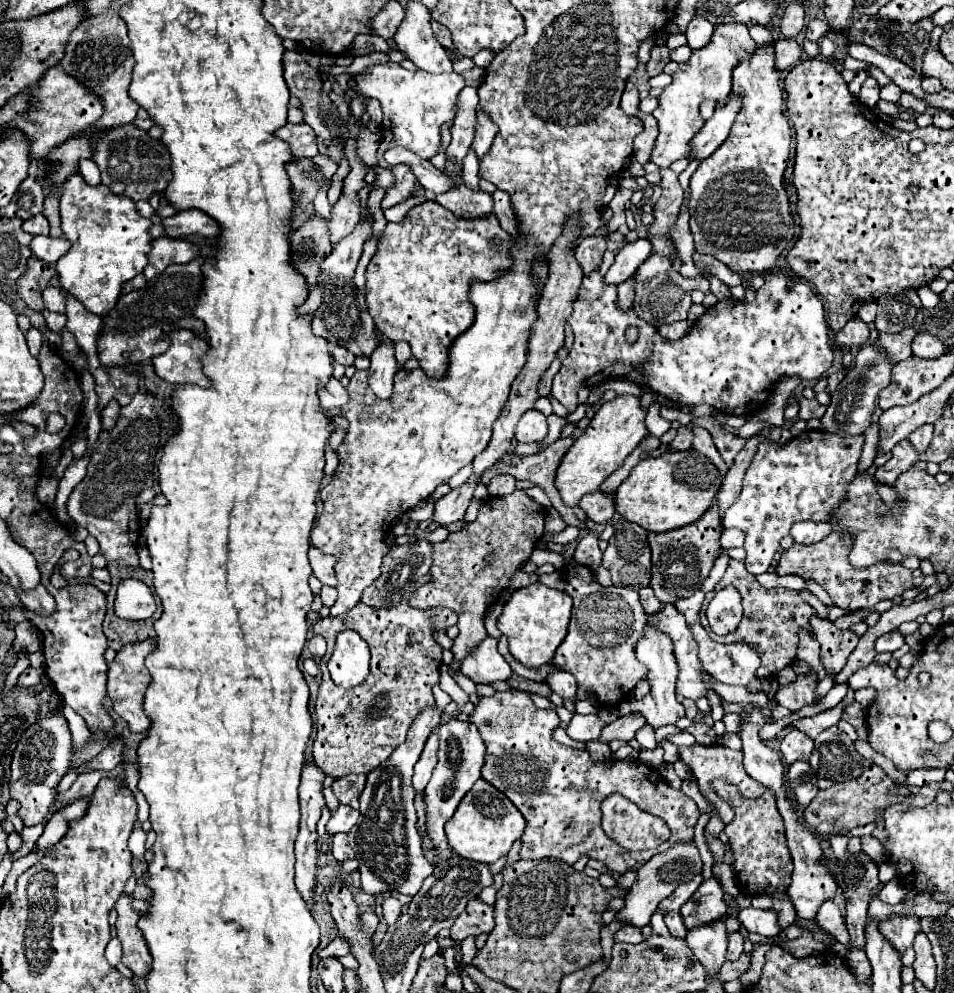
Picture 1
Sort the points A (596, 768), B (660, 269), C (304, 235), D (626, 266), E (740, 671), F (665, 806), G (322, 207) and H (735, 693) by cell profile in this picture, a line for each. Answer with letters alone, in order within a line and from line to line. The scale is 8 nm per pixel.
A F
B
C
D
E
G
H

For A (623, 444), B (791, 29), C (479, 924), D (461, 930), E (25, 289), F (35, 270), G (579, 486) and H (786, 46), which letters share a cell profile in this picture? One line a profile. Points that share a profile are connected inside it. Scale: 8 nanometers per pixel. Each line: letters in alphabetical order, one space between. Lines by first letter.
A G
B
C D
E F
H

